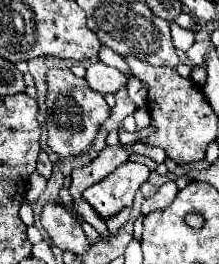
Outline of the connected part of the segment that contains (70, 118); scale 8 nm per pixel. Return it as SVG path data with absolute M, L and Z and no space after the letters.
M52 68L46 74L46 128L48 128L48 140L46 132L42 132L42 148L48 154L58 154L62 158L68 156L82 156L90 150L100 124L110 116L110 106L106 104L104 96L90 90L84 78L74 76L68 68Z

